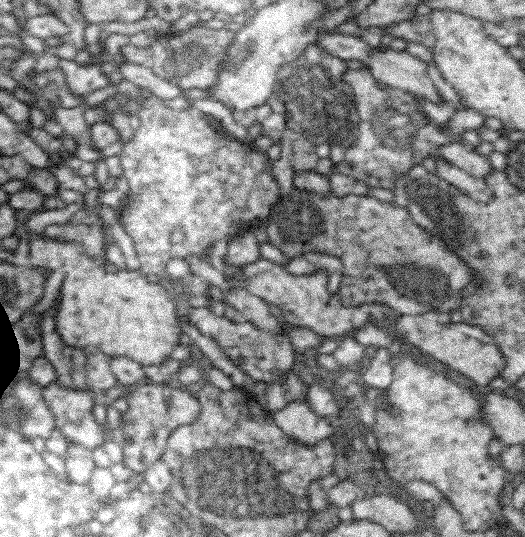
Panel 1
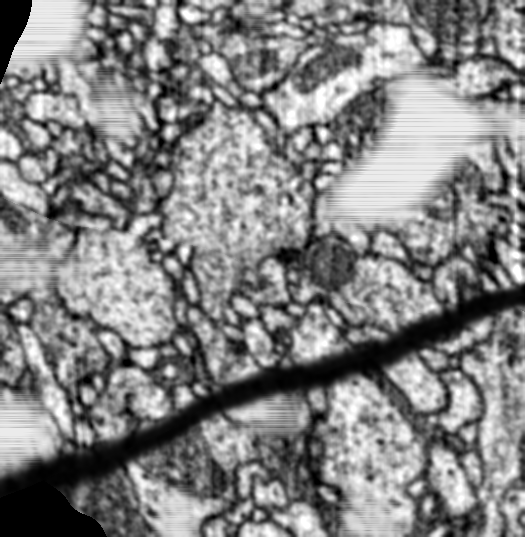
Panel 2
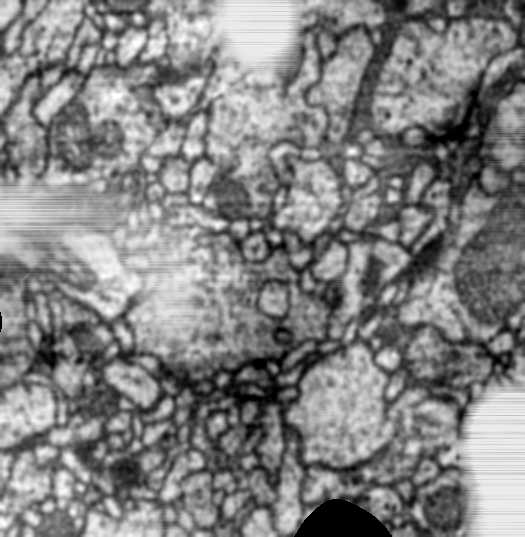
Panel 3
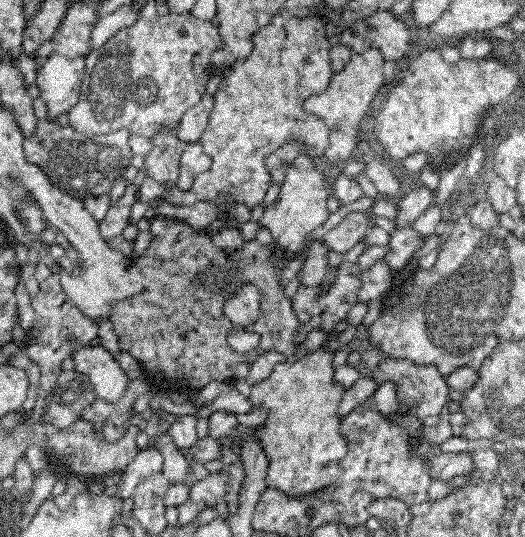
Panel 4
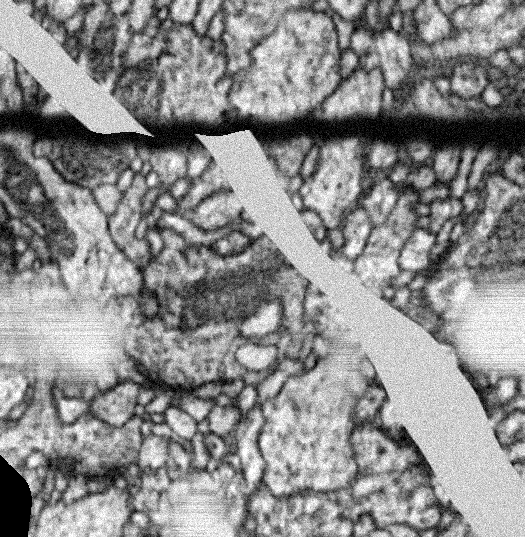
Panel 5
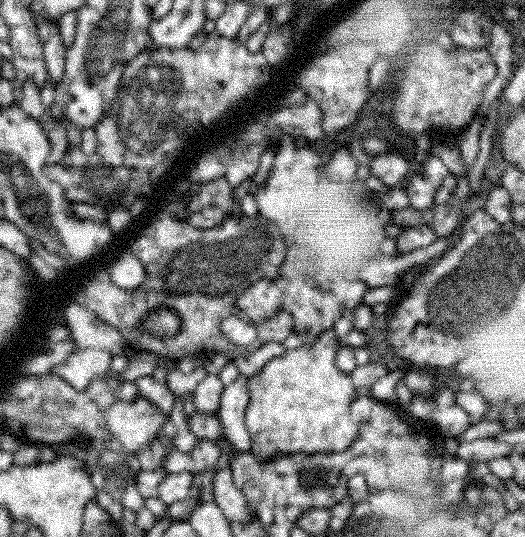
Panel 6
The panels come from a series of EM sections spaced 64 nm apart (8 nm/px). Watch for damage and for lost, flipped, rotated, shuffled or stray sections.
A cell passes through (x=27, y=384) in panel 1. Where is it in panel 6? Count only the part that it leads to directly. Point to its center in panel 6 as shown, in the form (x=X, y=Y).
(x=380, y=534)

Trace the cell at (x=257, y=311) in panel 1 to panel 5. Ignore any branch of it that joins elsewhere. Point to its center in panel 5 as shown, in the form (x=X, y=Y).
(x=357, y=229)

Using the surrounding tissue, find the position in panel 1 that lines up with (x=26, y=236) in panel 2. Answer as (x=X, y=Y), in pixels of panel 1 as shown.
(x=21, y=300)

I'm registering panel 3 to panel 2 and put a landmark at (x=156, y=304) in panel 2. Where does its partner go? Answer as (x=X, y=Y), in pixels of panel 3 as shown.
(x=335, y=373)

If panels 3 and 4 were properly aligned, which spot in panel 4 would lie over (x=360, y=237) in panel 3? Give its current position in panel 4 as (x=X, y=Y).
(x=336, y=257)

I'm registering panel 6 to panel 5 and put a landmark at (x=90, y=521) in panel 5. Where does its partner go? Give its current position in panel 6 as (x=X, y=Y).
(x=45, y=488)

